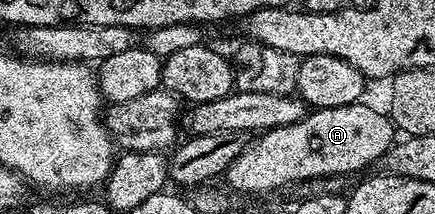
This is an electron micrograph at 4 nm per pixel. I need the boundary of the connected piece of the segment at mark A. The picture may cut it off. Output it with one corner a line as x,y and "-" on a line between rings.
365,104
313,109
306,112
301,121
265,130
254,140
257,141
254,145
246,144
235,163
225,170
223,177
229,180
228,188
234,194
273,193
284,185
296,186
316,177
350,175
376,161
378,164
395,143
395,126
388,112
381,110
380,113

